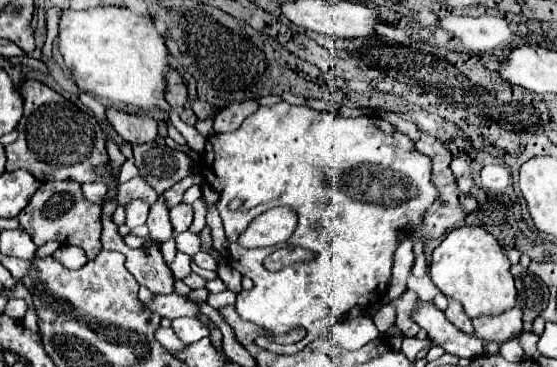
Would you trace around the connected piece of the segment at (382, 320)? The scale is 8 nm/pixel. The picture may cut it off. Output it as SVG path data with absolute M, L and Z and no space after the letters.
M385 305L375 317L373 317L373 323L375 323L375 327L379 329L379 333L381 335L385 335L393 325L395 325L395 307L393 305Z

